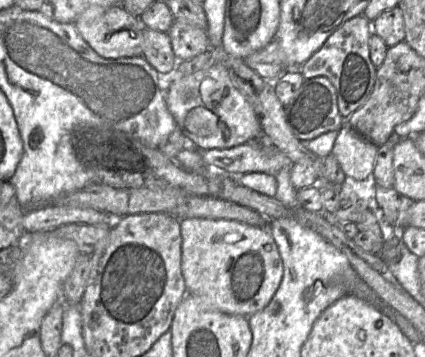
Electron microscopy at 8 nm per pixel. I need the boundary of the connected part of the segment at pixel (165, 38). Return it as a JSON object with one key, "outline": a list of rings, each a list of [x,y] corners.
{"outline":[[[145,27],[143,31],[142,56],[160,74],[170,73],[177,65],[168,32],[161,32]]]}

